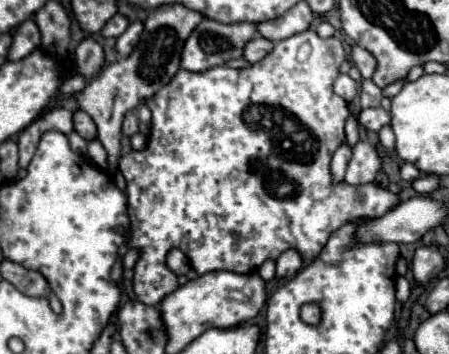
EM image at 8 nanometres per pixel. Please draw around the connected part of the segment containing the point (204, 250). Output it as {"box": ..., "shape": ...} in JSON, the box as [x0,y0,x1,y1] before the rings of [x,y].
{"box":[119,29,399,305],"shape":[[[307,29],[303,33],[297,33],[293,37],[287,37],[279,43],[273,45],[271,53],[261,59],[259,63],[253,63],[247,69],[229,69],[229,67],[211,67],[201,73],[191,73],[185,69],[179,69],[177,75],[161,87],[151,99],[145,101],[145,105],[153,113],[153,123],[151,123],[151,133],[147,139],[147,147],[143,151],[131,151],[119,161],[119,171],[125,177],[125,195],[127,195],[127,209],[131,217],[131,239],[129,239],[129,249],[139,251],[139,259],[133,267],[133,291],[135,299],[145,303],[145,305],[159,305],[159,301],[167,295],[167,253],[171,249],[181,249],[189,261],[193,263],[193,269],[203,275],[211,271],[231,271],[231,273],[253,273],[255,269],[261,267],[263,261],[267,259],[277,259],[283,251],[287,249],[297,249],[303,257],[305,263],[311,263],[319,257],[323,247],[327,245],[331,233],[335,233],[339,227],[353,223],[361,217],[379,217],[385,215],[389,209],[397,207],[399,197],[393,195],[387,189],[381,189],[377,185],[361,185],[361,187],[347,187],[347,185],[333,185],[331,183],[331,173],[329,173],[329,163],[331,155],[335,153],[337,147],[345,143],[345,121],[349,117],[349,107],[347,103],[333,93],[333,81],[339,75],[339,65],[347,59],[345,49],[339,39],[327,37],[321,39],[313,29]]]}

